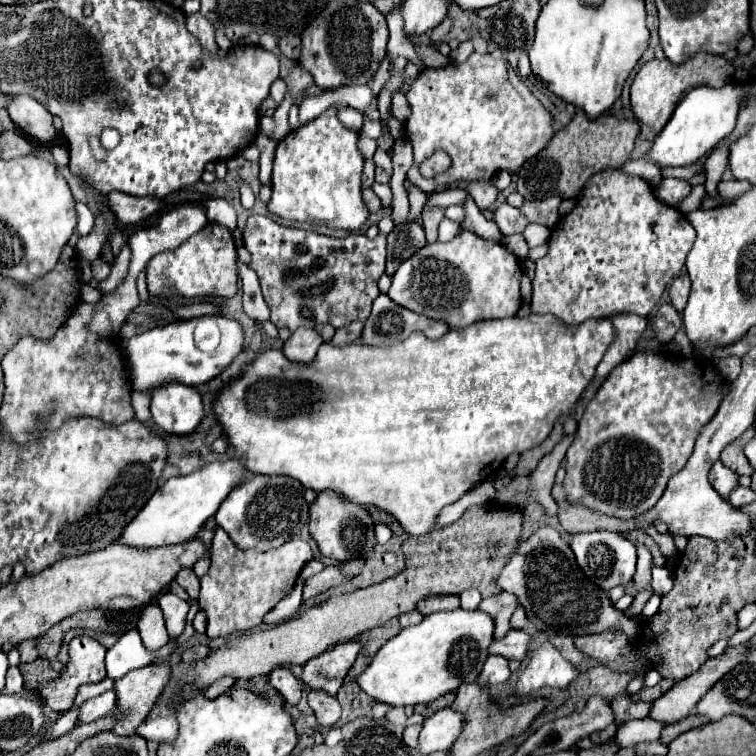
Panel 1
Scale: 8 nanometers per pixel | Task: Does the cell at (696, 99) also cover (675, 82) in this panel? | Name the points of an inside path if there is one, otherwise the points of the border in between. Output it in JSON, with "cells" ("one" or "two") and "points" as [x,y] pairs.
{"cells":"two","points":[[656,137],[671,119],[679,102],[693,88],[709,85],[711,88],[719,89],[725,86],[725,84],[732,82]]}

